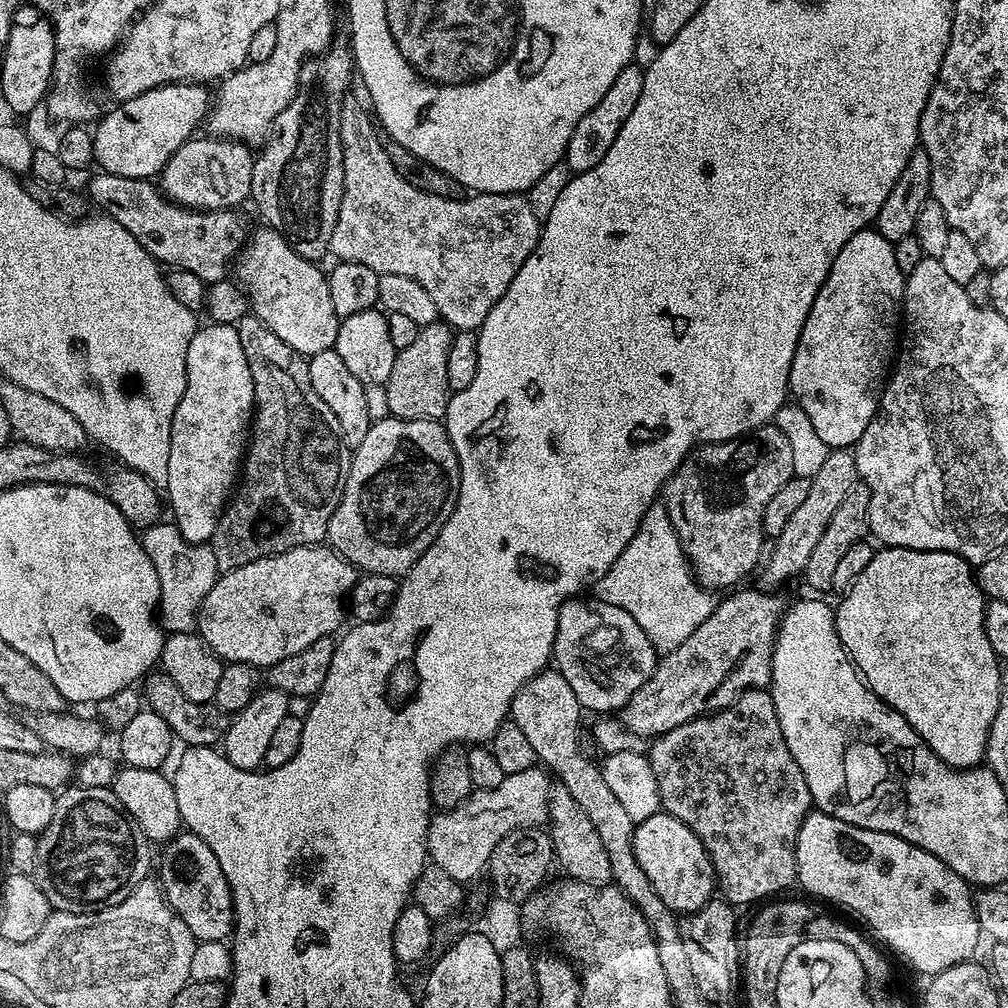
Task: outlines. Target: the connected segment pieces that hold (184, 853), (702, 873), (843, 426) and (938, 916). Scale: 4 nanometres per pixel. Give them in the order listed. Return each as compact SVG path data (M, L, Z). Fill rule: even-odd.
M187 830L167 841L163 848L164 853L158 856L158 883L168 905L176 911L178 918L182 918L182 922L186 922L186 926L190 926L190 934L197 941L227 941L236 922L236 911L232 909L232 891L226 882L226 874L222 874L222 866L218 866L214 850Z
M656 812L633 827L632 845L634 858L638 858L638 866L646 872L646 878L650 878L654 894L658 894L658 898L662 898L662 902L666 902L672 912L697 912L703 904L713 899L712 860L709 859L698 834L694 834L694 830L686 826L686 822L678 822L678 818L674 818L669 812Z
M871 227L863 228L842 250L838 250L838 258L830 266L830 274L826 274L826 282L822 282L822 290L818 290L818 298L814 298L814 306L810 306L810 314L806 314L806 322L802 326L802 334L798 338L798 346L794 350L794 362L790 366L790 378L788 379L788 390L791 399L799 404L802 410L810 417L810 423L822 442L828 444L829 449L851 449L866 434L866 426L876 413L876 407L880 404L880 394L890 375L890 369L894 364L894 353L898 348L898 329L902 324L902 305L904 302L904 281L906 274L898 270L898 262L894 259L893 241L882 238L882 234Z
M813 810L798 830L796 878L799 887L861 916L885 949L893 948L914 971L925 972L925 977L969 963L982 941L968 881L934 854L894 834L850 826Z

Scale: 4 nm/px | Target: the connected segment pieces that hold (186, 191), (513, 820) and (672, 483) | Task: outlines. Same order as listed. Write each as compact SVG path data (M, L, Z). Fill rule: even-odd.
M211 134L204 137L187 140L166 162L158 177L158 187L168 199L180 204L183 208L197 208L200 212L226 212L241 207L243 200L247 201L252 194L252 179L254 178L254 152L249 145L241 144L239 140L226 140Z
M537 766L530 770L522 770L522 774L510 774L502 778L502 783L493 788L482 788L473 791L466 802L457 808L440 810L428 822L428 855L431 863L442 866L450 878L461 882L469 882L476 875L483 873L488 867L490 854L494 854L494 846L519 828L539 828L548 824L548 803L553 781L543 767Z
M775 423L756 428L751 434L736 440L727 440L721 444L701 444L683 460L680 469L662 489L662 503L670 522L674 522L678 542L682 542L682 550L692 567L692 574L701 586L709 590L731 589L741 583L739 580L747 572L755 570L760 560L760 551L766 543L762 514L770 498L774 498L774 494L778 494L778 490L782 490L782 486L786 486L786 482L790 482L795 475L790 442L786 434L776 428Z

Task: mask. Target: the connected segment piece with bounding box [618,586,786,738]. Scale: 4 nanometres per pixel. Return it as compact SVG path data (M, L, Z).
M743 588L721 599L710 618L678 650L665 652L657 659L654 674L618 713L625 728L655 738L700 716L731 708L750 688L767 689L771 685L776 629L786 611L786 600L772 590Z

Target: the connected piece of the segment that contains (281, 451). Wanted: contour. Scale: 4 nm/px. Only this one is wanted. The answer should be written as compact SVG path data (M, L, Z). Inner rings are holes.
M244 316L235 327L238 338L242 338L246 362L250 362L256 407L238 487L220 515L216 533L210 541L210 551L221 573L233 572L238 566L246 566L246 562L263 556L277 556L291 548L319 545L328 535L328 523L346 490L352 461L350 449L340 437L334 410L330 410L310 386L307 359L286 346L286 342L257 316Z

